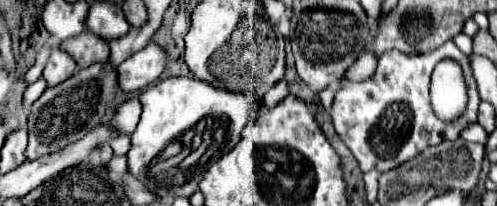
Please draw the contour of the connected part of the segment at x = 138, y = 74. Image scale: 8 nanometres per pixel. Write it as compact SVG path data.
M149 43L145 49L133 53L129 59L125 59L117 67L119 87L125 93L133 93L133 91L141 91L141 89L149 87L165 71L167 59L169 59L169 55L161 45Z

